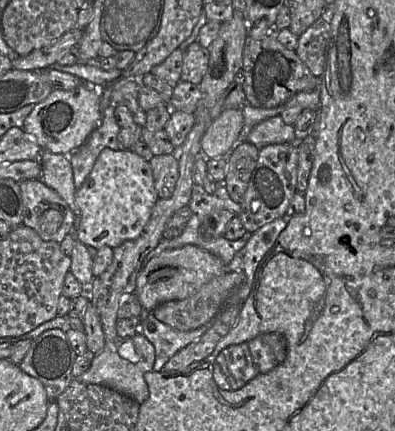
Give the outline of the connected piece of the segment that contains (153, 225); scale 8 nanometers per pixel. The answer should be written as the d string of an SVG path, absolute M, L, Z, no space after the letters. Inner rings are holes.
M195 123L186 140L181 145L181 155L178 160L179 178L176 183L175 191L172 197L168 199L158 199L150 217L141 234L133 240L123 242L121 245L113 248L113 261L108 268L99 276L92 280L92 290L85 294L100 317L105 342L110 342L118 338L116 324L118 321L117 312L121 302L127 295L135 294L136 279L143 269L142 264L145 257L150 253L163 239L163 232L171 217L184 206L188 206L192 197L193 189L193 170L198 157L202 155L201 140L208 123Z

